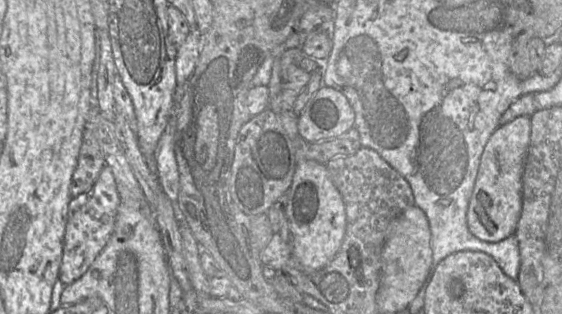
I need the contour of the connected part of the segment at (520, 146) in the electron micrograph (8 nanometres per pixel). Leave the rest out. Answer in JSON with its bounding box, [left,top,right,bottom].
[467,116,530,242]

